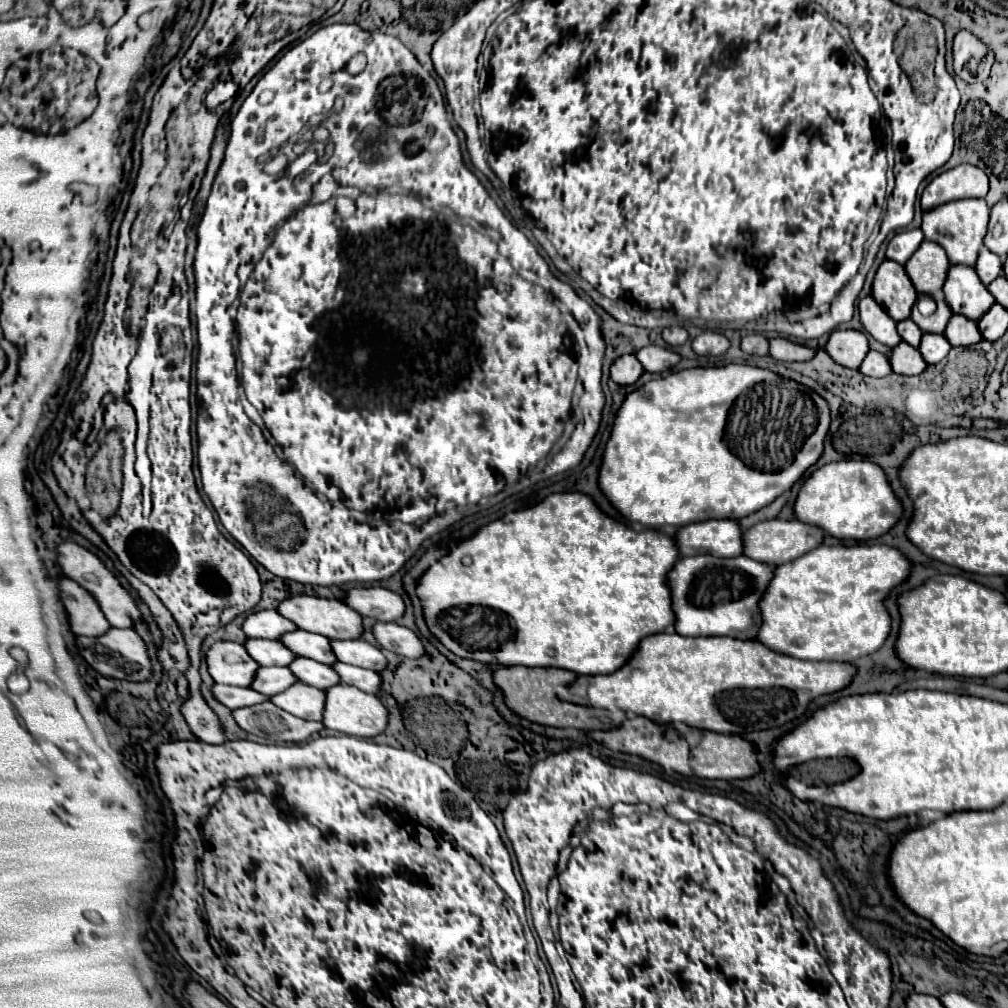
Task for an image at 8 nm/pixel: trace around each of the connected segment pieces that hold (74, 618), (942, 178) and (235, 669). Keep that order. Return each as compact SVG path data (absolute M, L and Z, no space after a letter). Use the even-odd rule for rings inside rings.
M60 578L58 590L68 614L70 630L76 636L100 636L110 628L98 602L80 584L70 578Z
M960 164L952 170L936 176L924 190L920 202L922 210L930 210L938 204L946 204L962 198L984 198L990 190L986 172L972 164Z
M220 640L214 642L206 652L208 672L218 684L230 686L250 686L258 664L248 656L242 644Z

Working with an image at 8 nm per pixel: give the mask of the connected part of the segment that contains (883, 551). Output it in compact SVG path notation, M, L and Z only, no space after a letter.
M866 544L866 546L818 546L818 548L810 550L808 554L800 556L798 560L794 560L794 562L790 562L790 564L782 564L782 566L778 566L778 568L774 570L774 578L770 580L770 584L768 584L768 588L766 588L764 596L762 596L762 600L758 602L760 614L762 614L762 626L760 626L760 632L758 632L756 640L758 640L760 644L768 646L768 648L774 650L774 652L784 652L786 656L800 658L800 660L854 662L854 660L858 660L858 658L862 658L862 656L870 656L870 654L874 654L874 652L884 644L884 640L886 640L886 636L888 636L888 632L890 632L890 616L888 616L888 612L886 612L886 608L884 608L882 602L884 602L886 594L910 574L910 566L912 566L912 564L908 562L908 558L906 558L900 550L890 548L890 546L884 546L884 544L874 544L874 546L870 546L870 544Z

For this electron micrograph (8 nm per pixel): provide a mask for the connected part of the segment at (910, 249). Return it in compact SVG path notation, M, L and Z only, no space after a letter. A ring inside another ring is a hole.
M920 228L916 230L904 230L900 234L896 234L890 242L888 242L888 250L886 256L898 264L906 264L910 260L910 256L914 254L914 250L918 250L918 246L922 244L924 234Z

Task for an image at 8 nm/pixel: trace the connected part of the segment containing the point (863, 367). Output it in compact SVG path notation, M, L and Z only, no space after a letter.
M870 350L864 358L864 362L860 364L858 372L862 372L864 376L872 376L872 378L884 378L892 372L892 368L890 368L890 362L888 362L886 356L882 356L880 352Z

